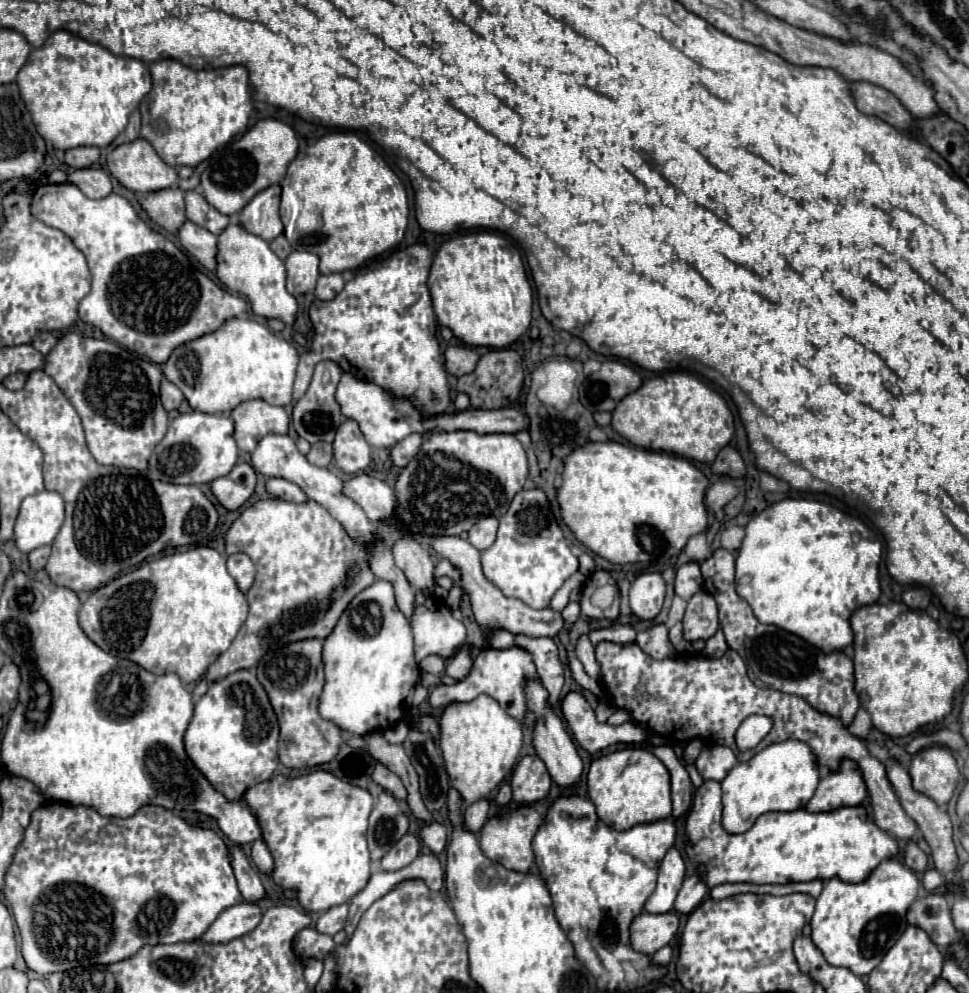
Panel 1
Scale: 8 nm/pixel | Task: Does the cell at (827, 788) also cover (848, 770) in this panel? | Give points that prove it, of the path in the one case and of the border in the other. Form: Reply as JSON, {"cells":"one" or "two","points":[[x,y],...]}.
{"cells":"one","points":[[839,778]]}

